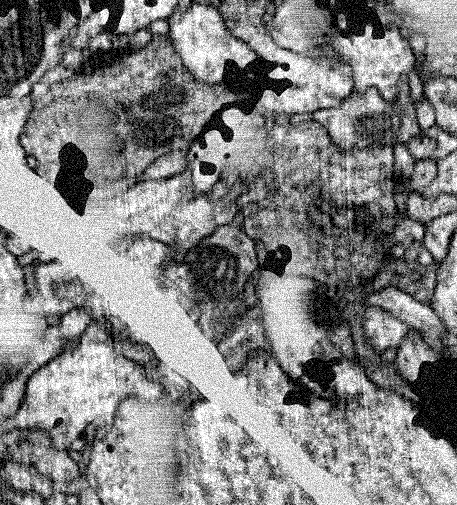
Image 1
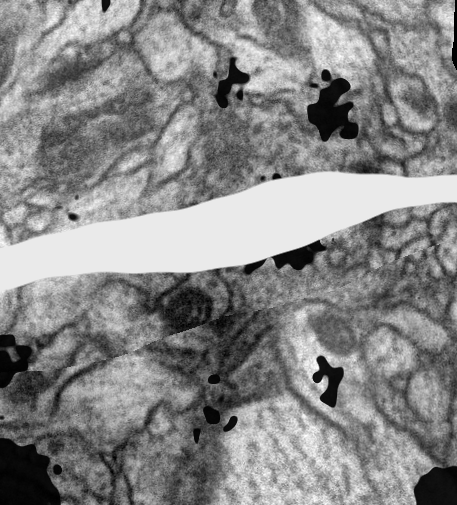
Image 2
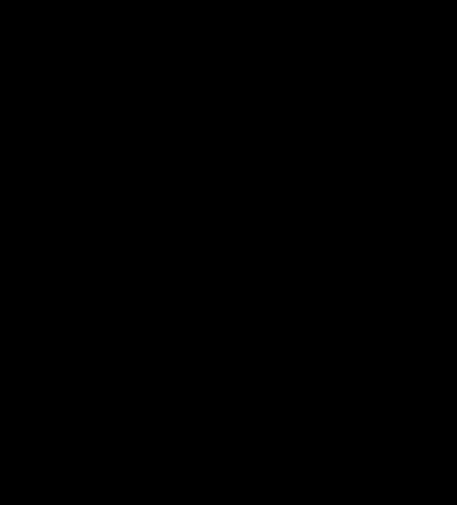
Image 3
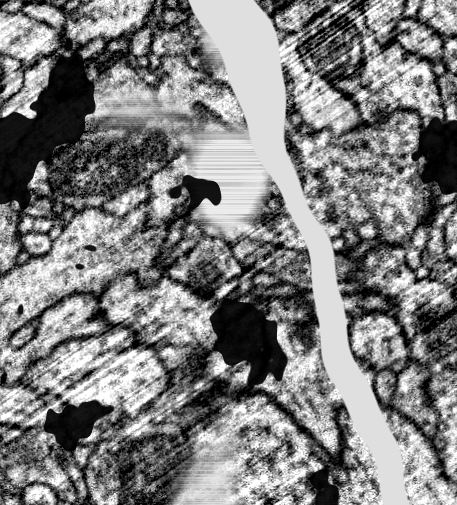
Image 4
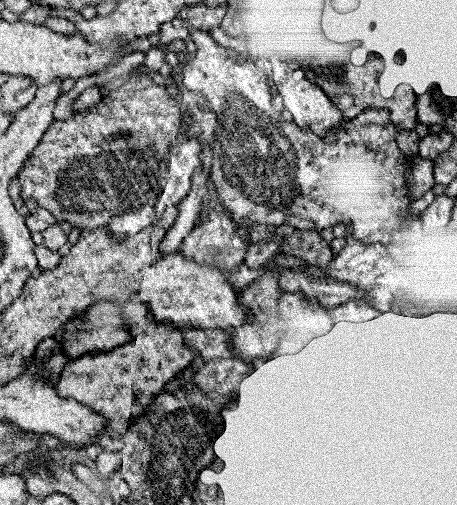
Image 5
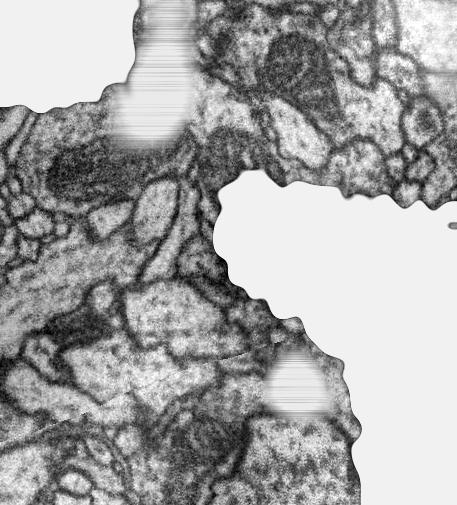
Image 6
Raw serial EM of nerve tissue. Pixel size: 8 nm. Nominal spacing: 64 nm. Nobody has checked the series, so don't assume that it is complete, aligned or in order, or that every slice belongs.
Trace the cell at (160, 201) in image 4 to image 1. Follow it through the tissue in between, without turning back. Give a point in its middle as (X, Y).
(210, 154)

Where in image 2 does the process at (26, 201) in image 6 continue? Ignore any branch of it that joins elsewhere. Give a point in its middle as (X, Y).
(45, 198)

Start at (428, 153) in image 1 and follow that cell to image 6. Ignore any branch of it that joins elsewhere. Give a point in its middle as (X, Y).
(423, 166)

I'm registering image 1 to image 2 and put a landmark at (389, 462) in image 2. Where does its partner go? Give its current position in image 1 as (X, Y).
(378, 424)

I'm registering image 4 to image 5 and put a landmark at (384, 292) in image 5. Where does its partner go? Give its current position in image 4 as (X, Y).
(401, 303)

